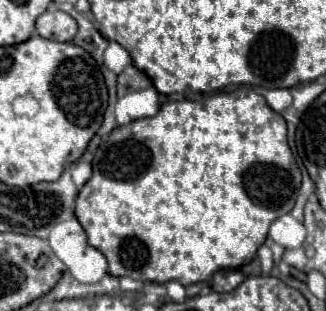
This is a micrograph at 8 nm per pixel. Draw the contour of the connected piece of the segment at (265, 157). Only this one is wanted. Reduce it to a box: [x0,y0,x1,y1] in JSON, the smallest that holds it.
[75,88,301,286]

